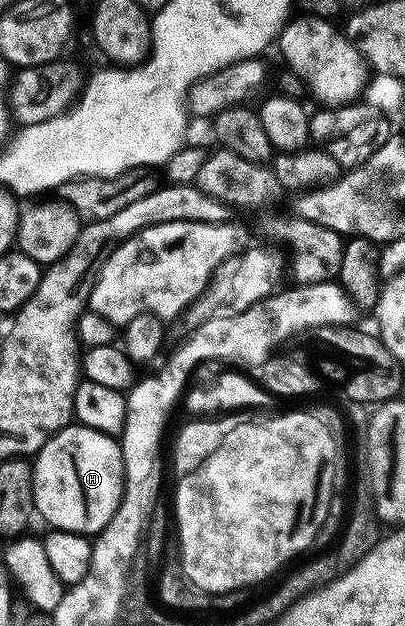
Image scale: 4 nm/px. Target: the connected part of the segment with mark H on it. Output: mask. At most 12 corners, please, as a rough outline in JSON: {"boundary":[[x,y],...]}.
{"boundary":[[80,424],[47,439],[33,504],[96,536],[126,476],[121,442]]}

